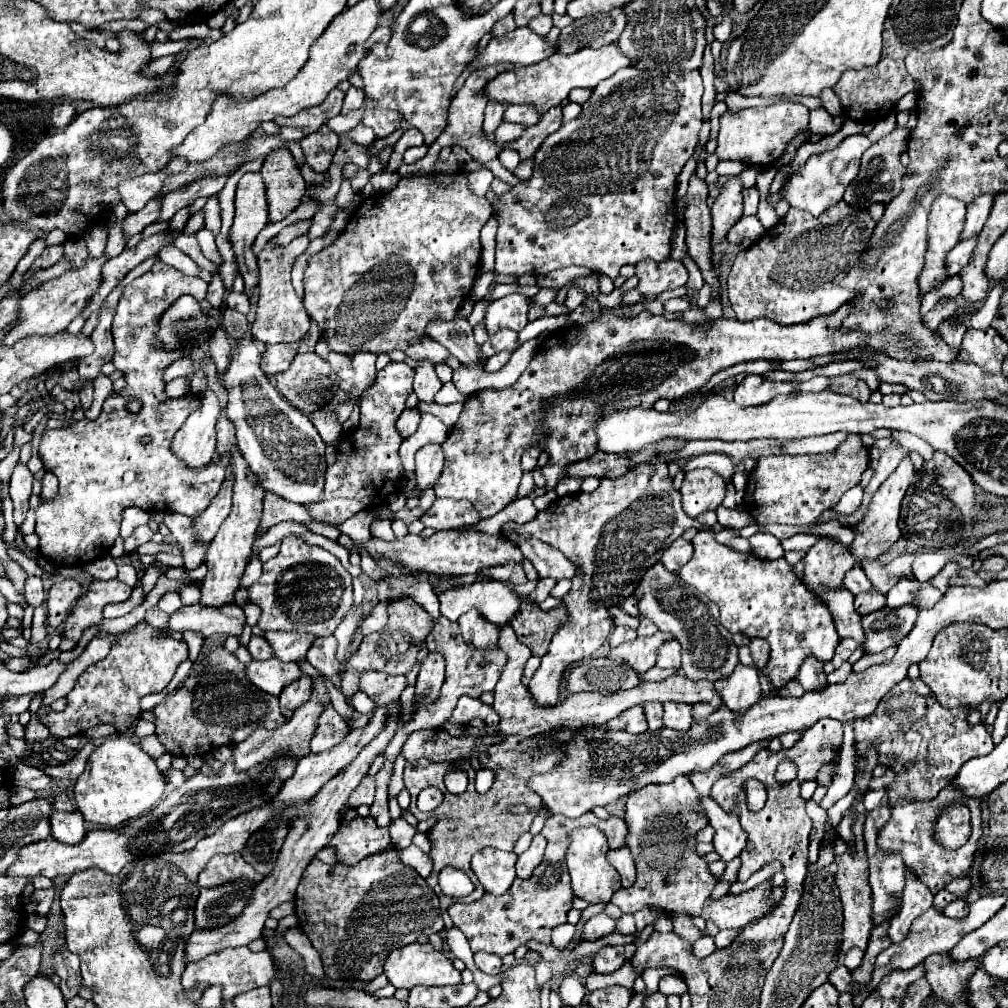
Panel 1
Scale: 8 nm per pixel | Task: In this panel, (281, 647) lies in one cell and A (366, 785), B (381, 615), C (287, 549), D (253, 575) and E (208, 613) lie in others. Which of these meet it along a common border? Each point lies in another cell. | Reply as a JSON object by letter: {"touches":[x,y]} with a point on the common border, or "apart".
{"A":"apart","B":"apart","C":{"touches":[291,631]},"D":"apart","E":"apart"}

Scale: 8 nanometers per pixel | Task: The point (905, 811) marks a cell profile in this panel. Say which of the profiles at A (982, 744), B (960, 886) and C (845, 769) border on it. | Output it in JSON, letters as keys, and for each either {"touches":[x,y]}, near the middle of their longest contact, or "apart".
{"A":{"touches":[906,800]},"B":{"touches":[952,878]},"C":"apart"}

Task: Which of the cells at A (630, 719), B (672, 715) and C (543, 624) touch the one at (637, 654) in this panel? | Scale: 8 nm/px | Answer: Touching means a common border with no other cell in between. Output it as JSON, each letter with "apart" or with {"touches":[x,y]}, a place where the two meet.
{"A":"apart","B":"apart","C":"apart"}

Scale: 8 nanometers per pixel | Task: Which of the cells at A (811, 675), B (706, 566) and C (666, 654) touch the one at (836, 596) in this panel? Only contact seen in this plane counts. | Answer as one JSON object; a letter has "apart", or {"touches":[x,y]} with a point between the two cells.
{"A":"apart","B":{"touches":[830,614]},"C":"apart"}

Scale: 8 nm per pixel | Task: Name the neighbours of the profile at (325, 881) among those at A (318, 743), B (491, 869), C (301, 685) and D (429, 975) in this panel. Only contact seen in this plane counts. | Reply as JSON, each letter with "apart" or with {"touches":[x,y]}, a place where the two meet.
{"A":"apart","B":"apart","C":"apart","D":{"touches":[395,949]}}

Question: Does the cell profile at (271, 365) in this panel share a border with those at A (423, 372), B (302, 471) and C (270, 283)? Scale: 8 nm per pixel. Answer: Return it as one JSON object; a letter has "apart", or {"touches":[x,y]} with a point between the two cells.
{"A":"apart","B":{"touches":[260,360]},"C":{"touches":[281,342]}}

